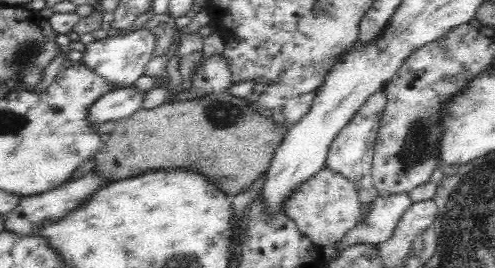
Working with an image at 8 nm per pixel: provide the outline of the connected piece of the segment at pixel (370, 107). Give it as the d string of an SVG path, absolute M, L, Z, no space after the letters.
M381 88L376 94L369 96L368 100L353 116L352 120L337 134L328 150L326 165L348 178L356 186L361 211L367 213L373 200L378 196L372 179L372 160L374 155L374 143L377 141L382 111L387 106L387 94L385 88Z

